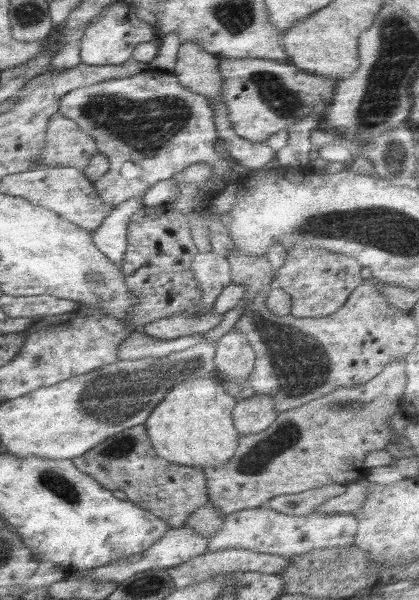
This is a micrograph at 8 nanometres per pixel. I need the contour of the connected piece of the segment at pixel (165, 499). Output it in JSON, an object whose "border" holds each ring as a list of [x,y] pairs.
{"border":[[[144,425],[110,436],[72,461],[78,464],[80,472],[88,474],[102,488],[122,490],[128,501],[153,512],[170,529],[180,527],[194,510],[209,502],[209,490],[203,469],[200,466],[180,466],[158,456]]]}

